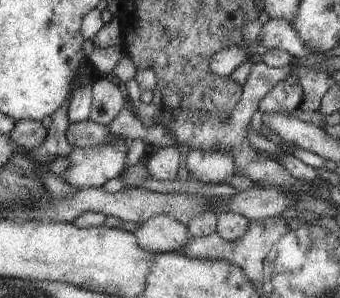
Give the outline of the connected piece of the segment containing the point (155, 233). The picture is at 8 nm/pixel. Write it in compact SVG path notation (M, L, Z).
M160 214L142 222L133 233L137 237L138 245L153 253L178 252L191 237L187 225L170 218L168 214Z

